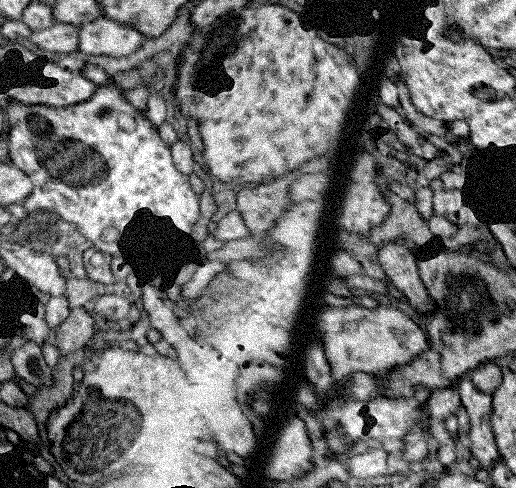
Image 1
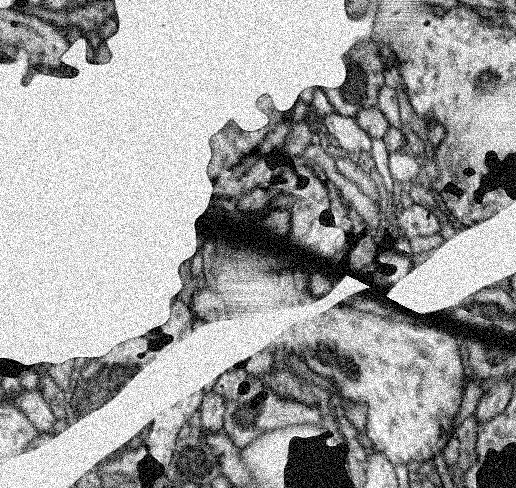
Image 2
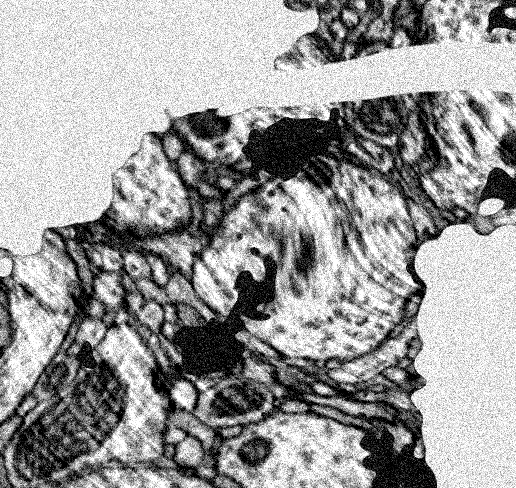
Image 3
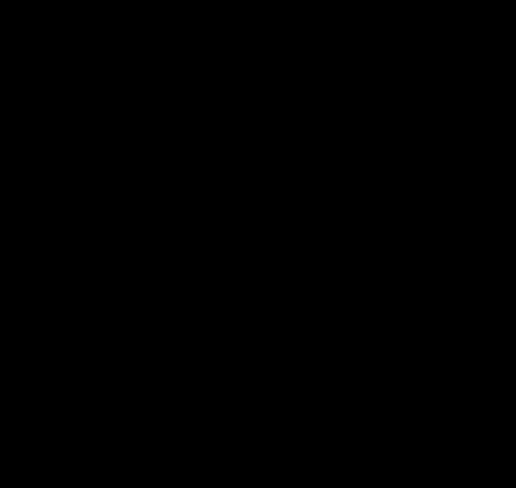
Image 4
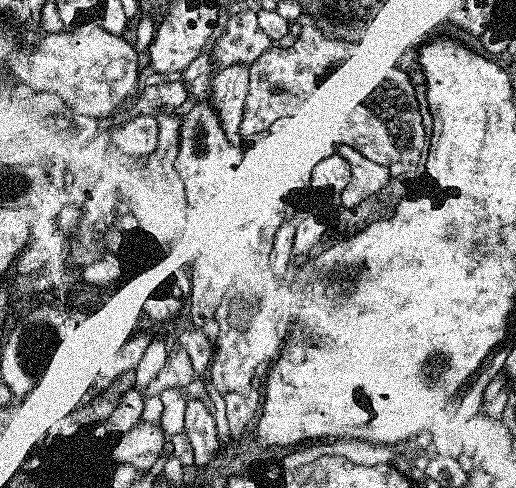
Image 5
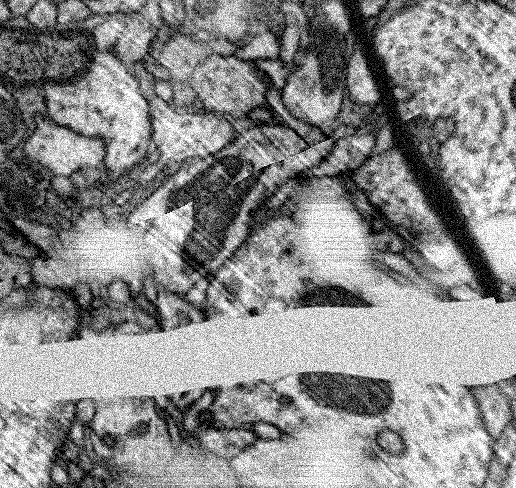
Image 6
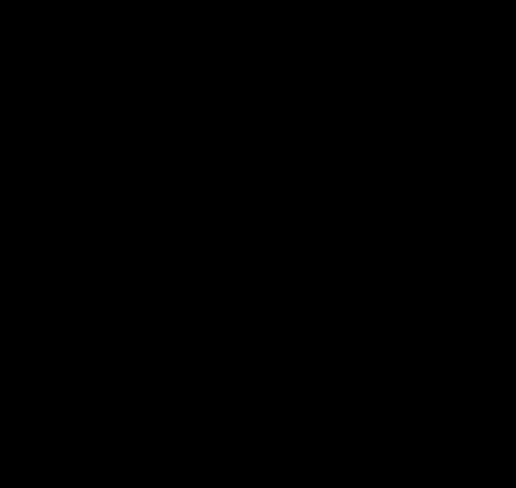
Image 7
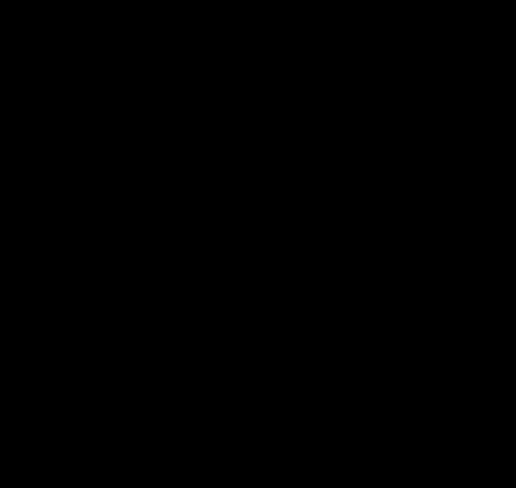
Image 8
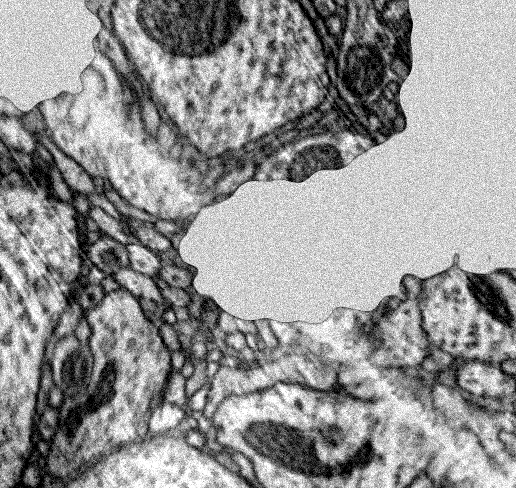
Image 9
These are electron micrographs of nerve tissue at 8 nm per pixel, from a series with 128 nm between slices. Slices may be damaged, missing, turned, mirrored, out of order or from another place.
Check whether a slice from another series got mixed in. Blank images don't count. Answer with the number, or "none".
5

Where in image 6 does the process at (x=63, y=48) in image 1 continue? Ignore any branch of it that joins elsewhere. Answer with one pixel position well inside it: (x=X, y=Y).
(x=43, y=16)

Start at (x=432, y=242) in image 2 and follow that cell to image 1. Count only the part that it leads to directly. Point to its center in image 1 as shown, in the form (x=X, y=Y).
(x=438, y=226)

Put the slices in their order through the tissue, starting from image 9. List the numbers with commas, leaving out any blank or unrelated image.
9, 3, 1, 2, 6

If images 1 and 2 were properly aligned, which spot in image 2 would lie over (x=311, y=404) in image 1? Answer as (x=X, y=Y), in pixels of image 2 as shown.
(x=356, y=420)

